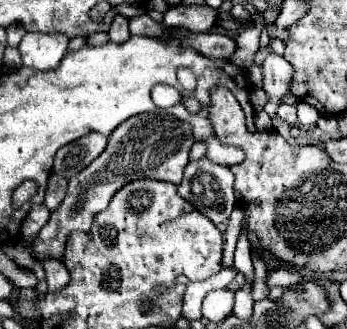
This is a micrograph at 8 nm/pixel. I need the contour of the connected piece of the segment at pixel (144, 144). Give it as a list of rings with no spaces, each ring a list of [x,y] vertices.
[[[148,112],[124,120],[110,134],[108,146],[102,152],[102,156],[98,156],[98,160],[94,160],[74,180],[68,182],[66,198],[56,210],[52,210],[50,220],[30,244],[32,256],[38,262],[46,260],[46,256],[54,256],[56,260],[62,260],[70,232],[74,230],[88,232],[94,216],[102,212],[108,206],[110,198],[130,180],[154,178],[154,180],[168,180],[172,184],[180,184],[184,176],[184,168],[190,162],[188,154],[192,144],[194,144],[194,134],[190,124],[178,120],[176,116],[164,112]]]

